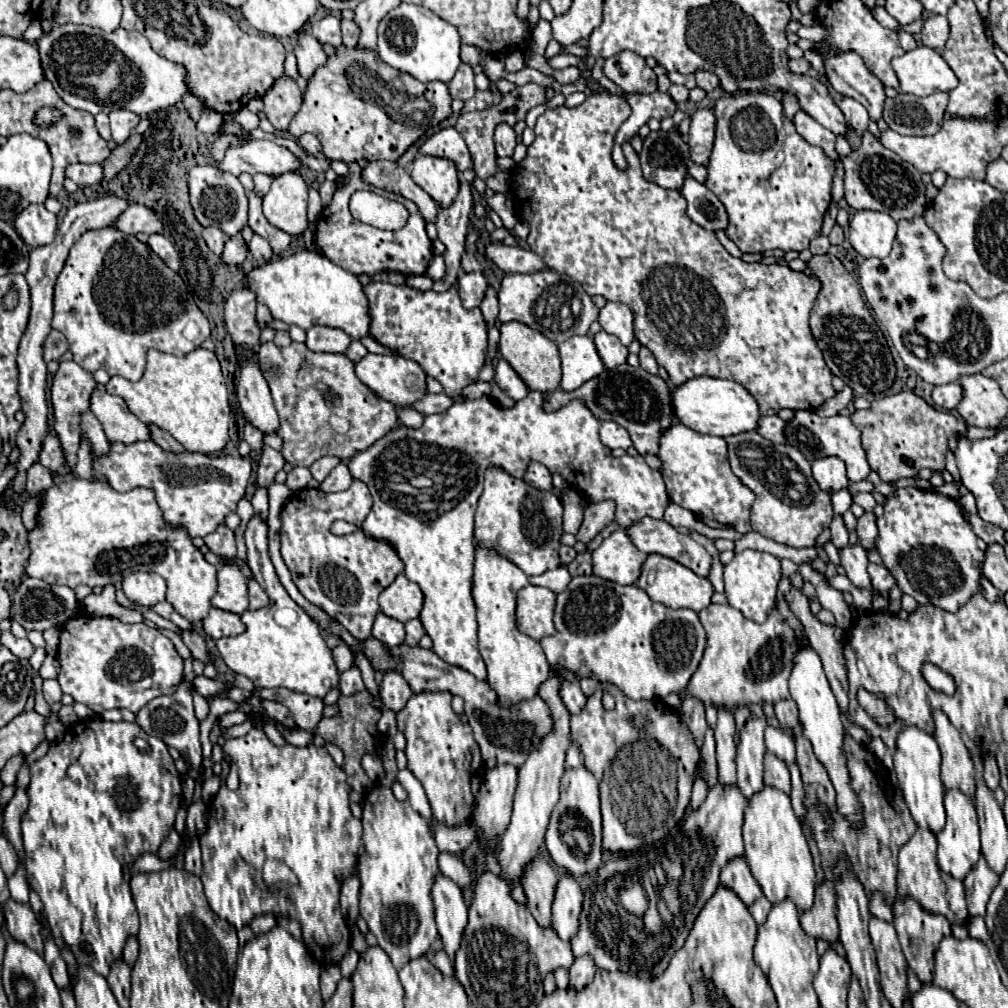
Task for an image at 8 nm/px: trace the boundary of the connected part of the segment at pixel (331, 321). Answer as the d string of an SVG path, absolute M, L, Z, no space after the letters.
M304 250L252 268L244 276L244 286L256 292L256 300L266 304L276 320L296 324L302 330L308 330L314 324L340 328L354 340L368 336L368 300L362 284L354 274L336 266L318 252Z

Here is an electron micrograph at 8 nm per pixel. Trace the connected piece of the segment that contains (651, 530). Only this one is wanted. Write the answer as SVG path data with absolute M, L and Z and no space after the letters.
M640 518L626 528L632 544L644 554L662 554L674 558L676 562L688 566L698 576L708 576L712 566L712 556L700 546L692 536L676 530L664 520Z

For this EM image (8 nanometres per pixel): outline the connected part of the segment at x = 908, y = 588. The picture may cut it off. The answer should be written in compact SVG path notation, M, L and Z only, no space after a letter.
M900 488L896 496L886 500L884 514L878 518L878 532L876 550L882 562L896 576L900 590L910 594L918 604L936 604L938 608L956 612L960 604L964 604L972 594L980 590L978 580L982 578L980 566L984 560L986 544L972 532L962 510L952 498L918 488Z

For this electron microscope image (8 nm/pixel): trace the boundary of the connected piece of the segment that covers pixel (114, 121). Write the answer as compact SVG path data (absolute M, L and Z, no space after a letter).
M112 110L110 112L110 130L112 130L112 140L120 146L124 144L132 130L138 126L140 118L134 114L134 112L128 112L128 110Z

